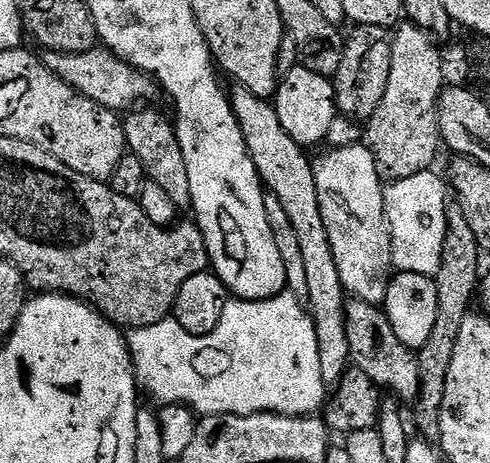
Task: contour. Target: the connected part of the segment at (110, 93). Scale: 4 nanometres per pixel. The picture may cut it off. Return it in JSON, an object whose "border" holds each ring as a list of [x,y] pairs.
{"border":[[[97,48],[81,54],[54,54],[43,55],[42,61],[50,72],[54,72],[70,88],[74,88],[82,96],[94,100],[107,110],[128,112],[139,107],[152,93],[157,93],[158,87],[141,70],[135,70],[130,64],[123,62],[117,54],[107,48]]]}

